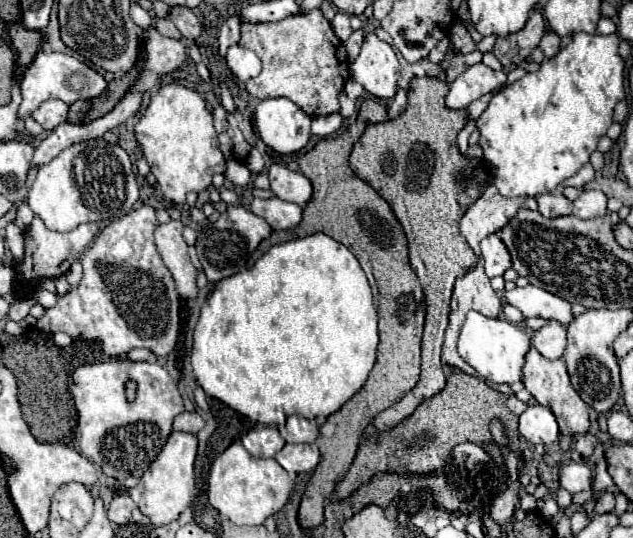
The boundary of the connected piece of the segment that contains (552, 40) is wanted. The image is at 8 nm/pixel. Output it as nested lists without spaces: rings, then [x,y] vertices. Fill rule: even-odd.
[[[549,31],[549,33],[545,33],[543,35],[543,39],[541,39],[541,43],[539,43],[539,47],[543,49],[543,53],[545,53],[545,57],[553,57],[557,51],[559,51],[559,35],[555,35],[553,31]]]

